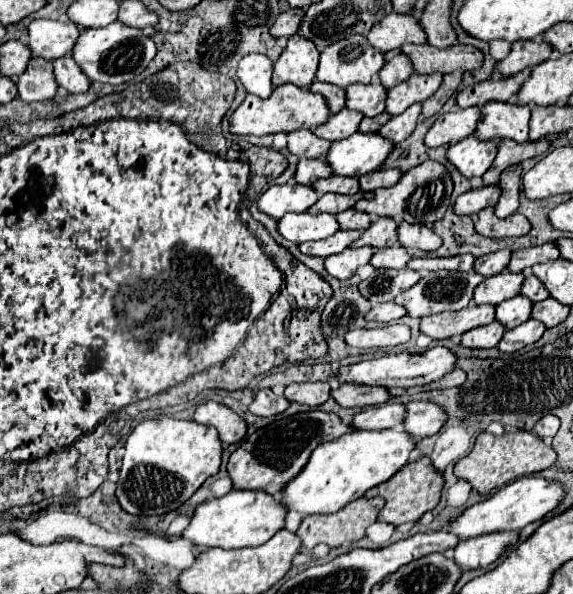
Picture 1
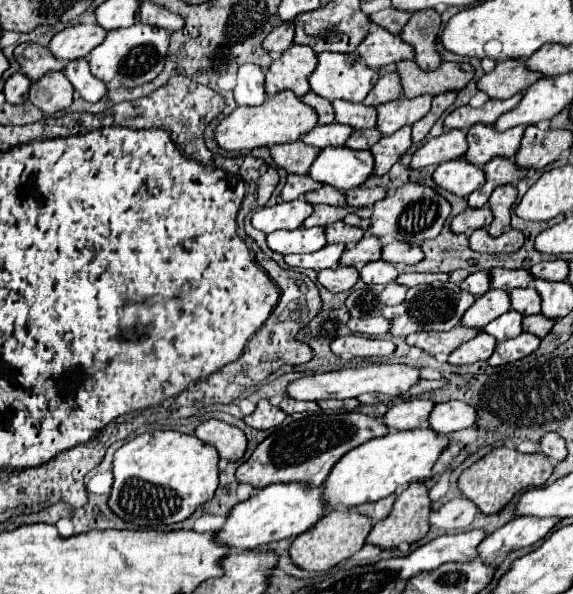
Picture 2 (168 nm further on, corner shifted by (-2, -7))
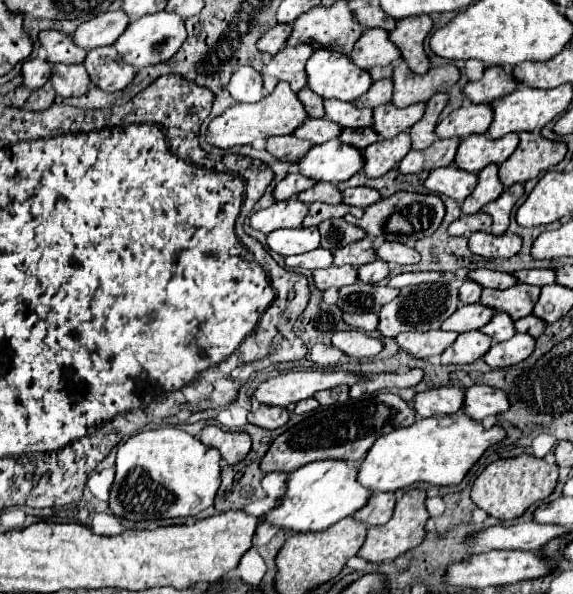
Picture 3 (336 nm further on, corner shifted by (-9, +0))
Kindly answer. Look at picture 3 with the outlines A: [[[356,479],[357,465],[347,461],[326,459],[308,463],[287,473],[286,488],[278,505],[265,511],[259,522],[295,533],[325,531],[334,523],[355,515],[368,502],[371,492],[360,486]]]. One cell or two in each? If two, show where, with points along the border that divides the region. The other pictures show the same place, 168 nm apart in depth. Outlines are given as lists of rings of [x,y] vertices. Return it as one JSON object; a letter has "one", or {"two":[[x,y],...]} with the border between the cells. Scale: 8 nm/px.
{"A":"one"}

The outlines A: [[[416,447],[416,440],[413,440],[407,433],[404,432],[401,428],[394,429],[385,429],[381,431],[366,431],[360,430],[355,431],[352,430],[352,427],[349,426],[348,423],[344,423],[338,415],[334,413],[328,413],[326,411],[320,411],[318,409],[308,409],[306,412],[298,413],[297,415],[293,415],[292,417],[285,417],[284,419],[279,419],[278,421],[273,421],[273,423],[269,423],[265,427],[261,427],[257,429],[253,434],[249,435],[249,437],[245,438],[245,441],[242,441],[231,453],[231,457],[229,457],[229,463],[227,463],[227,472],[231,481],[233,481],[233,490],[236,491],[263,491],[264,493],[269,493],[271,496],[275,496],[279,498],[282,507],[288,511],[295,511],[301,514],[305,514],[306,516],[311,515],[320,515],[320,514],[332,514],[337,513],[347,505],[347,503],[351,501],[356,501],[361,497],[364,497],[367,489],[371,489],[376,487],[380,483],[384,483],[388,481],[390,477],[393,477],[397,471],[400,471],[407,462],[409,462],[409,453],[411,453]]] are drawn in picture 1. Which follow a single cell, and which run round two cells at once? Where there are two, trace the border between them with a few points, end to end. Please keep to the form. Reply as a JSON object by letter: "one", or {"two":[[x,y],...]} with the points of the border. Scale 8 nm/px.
{"A":{"two":[[352,431],[321,442],[310,453],[307,462],[280,491],[279,497]]}}

